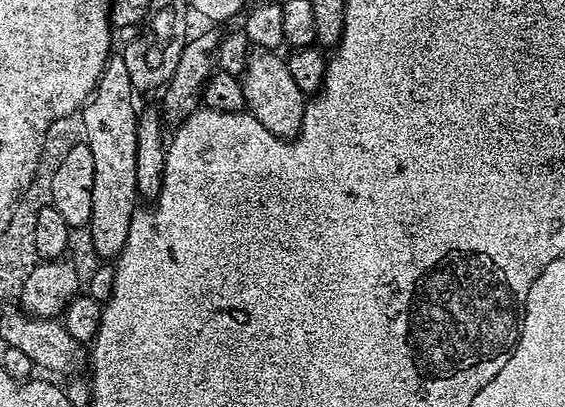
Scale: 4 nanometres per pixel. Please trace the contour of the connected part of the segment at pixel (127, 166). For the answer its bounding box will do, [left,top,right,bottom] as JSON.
[80,57,139,261]

